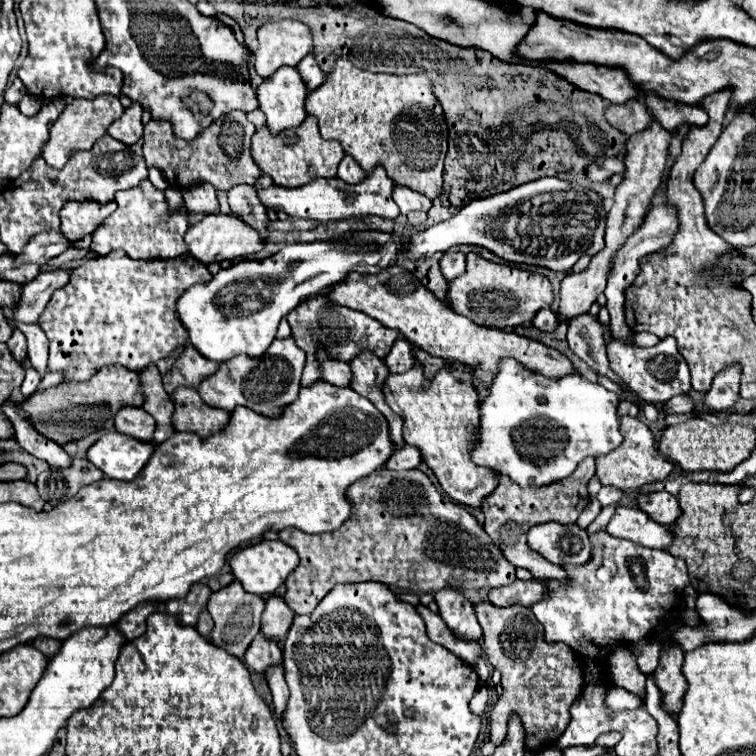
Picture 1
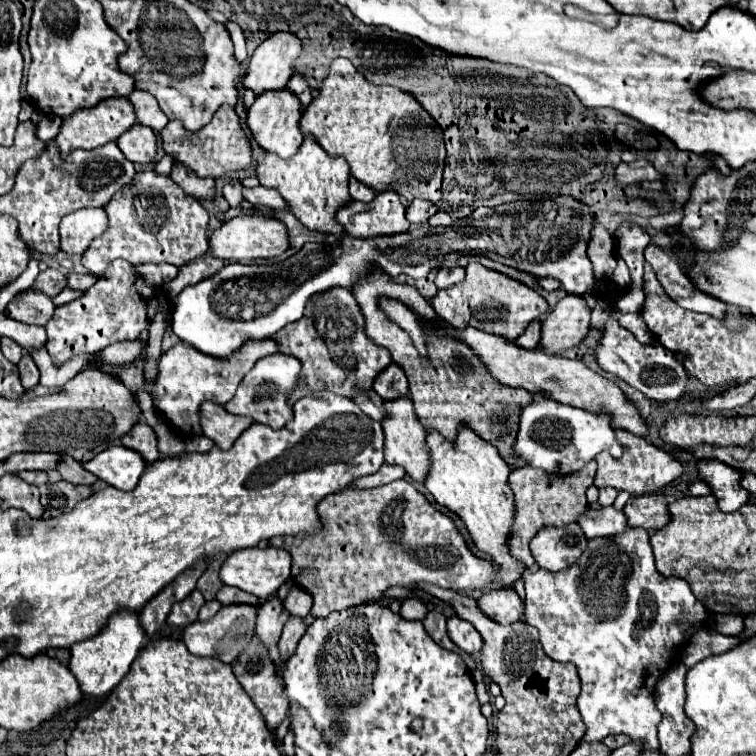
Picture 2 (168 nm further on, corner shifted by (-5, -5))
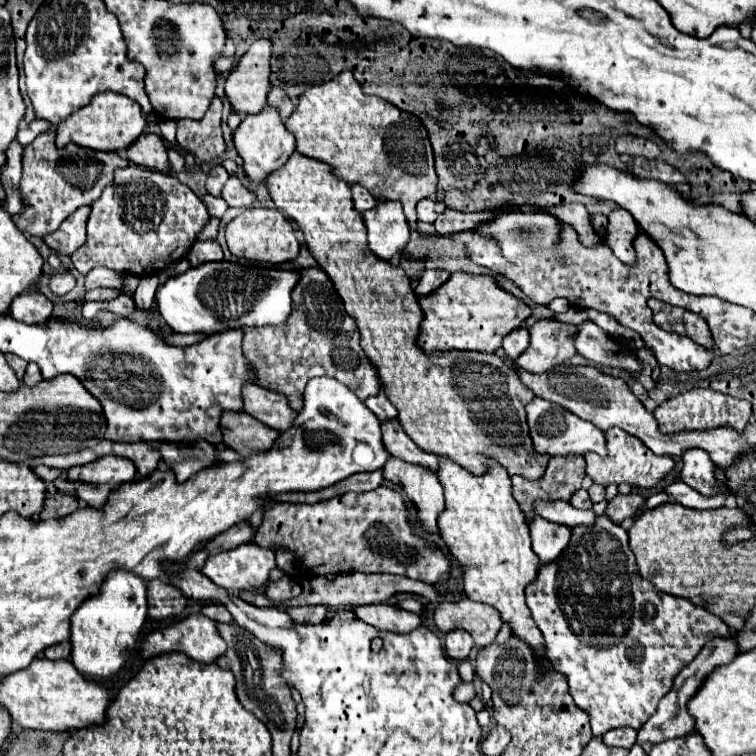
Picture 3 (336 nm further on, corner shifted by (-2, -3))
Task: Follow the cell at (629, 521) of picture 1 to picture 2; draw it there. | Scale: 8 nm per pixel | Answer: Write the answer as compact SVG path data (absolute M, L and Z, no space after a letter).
M588 507L576 521L580 525L580 529L584 531L584 535L590 537L608 537L612 533L620 533L624 529L628 529L626 525L626 517L622 511L610 507L600 507L600 509L592 509Z

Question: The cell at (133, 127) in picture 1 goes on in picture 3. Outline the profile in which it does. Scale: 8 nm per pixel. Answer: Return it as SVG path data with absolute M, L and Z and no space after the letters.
M143 133L141 139L133 143L133 147L125 149L125 157L137 165L151 167L157 171L165 171L169 167L165 143L159 135L153 135L153 133Z

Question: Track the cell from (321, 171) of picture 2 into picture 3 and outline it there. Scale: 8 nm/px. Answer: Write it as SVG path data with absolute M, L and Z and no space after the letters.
M295 151L295 153L289 157L289 161L287 161L281 169L273 171L273 173L265 179L265 183L267 183L267 189L269 189L271 199L273 199L273 203L277 205L277 209L281 209L289 219L293 219L293 221L297 223L297 227L305 233L305 243L307 243L309 251L313 253L313 257L317 259L317 263L321 265L321 269L329 275L329 279L333 281L337 293L339 293L341 299L343 299L343 305L345 305L345 311L349 313L349 317L355 319L355 323L357 323L357 327L359 327L359 333L361 333L361 347L363 347L363 351L369 355L371 363L377 367L377 373L379 373L379 377L381 377L381 385L385 387L387 397L391 399L391 403L393 403L393 405L397 407L397 411L399 411L399 423L401 423L403 431L405 431L423 451L431 451L431 453L437 453L437 455L449 455L457 465L465 467L465 469L471 471L473 475L481 475L481 473L485 471L485 459L483 459L483 457L493 457L497 463L501 463L501 465L509 471L511 477L513 477L513 475L521 475L521 477L525 477L525 479L539 479L539 477L545 473L549 455L541 455L541 453L537 453L537 451L533 449L531 437L529 437L529 429L527 429L527 423L525 423L525 405L527 405L535 395L533 395L521 381L517 381L517 375L515 375L515 371L511 369L511 365L505 363L505 361L503 361L499 355L495 355L495 353L491 353L491 355L489 355L489 353L477 353L477 351L473 351L473 353L471 353L471 351L433 351L433 353L425 353L425 351L417 345L417 339L419 339L419 333L421 333L421 323L423 323L423 311L421 311L421 307L419 307L419 301L417 301L417 297L415 297L415 291L411 289L411 281L409 281L409 277L405 275L405 271L403 271L401 267L393 267L389 261L377 259L377 257L367 249L367 243L365 243L365 239L367 239L365 223L363 223L361 213L353 207L349 185L347 185L343 179L337 179L335 173L333 173L333 169L331 169L327 163L315 161L315 159L305 157L305 155L299 155L299 151Z

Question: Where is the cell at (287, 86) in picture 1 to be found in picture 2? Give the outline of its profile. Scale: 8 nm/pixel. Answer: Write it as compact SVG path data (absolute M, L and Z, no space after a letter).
M282 89L280 93L264 93L264 97L256 97L254 105L248 109L246 127L250 129L250 137L266 151L276 153L280 157L292 157L300 143L304 141L304 135L298 129L300 121L300 103L298 97Z

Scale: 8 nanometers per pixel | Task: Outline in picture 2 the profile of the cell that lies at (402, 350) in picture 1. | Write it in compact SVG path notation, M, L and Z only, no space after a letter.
M390 363L388 369L384 373L380 373L380 377L376 377L372 389L384 401L394 401L394 399L408 395L408 381L404 377L404 371L400 367L396 367L394 363Z

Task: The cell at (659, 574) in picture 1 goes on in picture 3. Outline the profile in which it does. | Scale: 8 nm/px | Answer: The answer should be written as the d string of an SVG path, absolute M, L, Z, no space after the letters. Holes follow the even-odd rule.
M601 515L595 525L591 527L573 527L573 535L571 535L571 543L569 547L561 553L561 557L549 565L541 565L535 583L529 583L529 587L525 587L525 597L527 597L527 607L533 615L533 621L537 623L543 639L545 639L545 659L549 661L551 669L567 675L569 681L569 695L573 697L575 705L581 707L583 711L587 711L589 719L591 719L591 729L593 735L603 735L605 731L617 729L617 727L633 727L633 729L641 729L641 725L653 715L653 711L657 711L657 703L659 699L671 689L675 675L685 667L685 663L693 661L695 655L701 651L701 647L711 641L715 635L729 635L729 627L725 625L725 621L717 615L711 615L709 611L705 611L703 607L697 607L693 603L689 603L689 599L681 599L663 591L657 591L657 587L653 587L653 583L649 583L647 579L639 577L639 573L635 571L635 555L629 549L629 535L627 529L613 523L607 515ZM633 571L633 573L629 573ZM573 587L581 587L581 591L573 591ZM599 595L599 599L597 599ZM599 627L605 627L603 631Z

